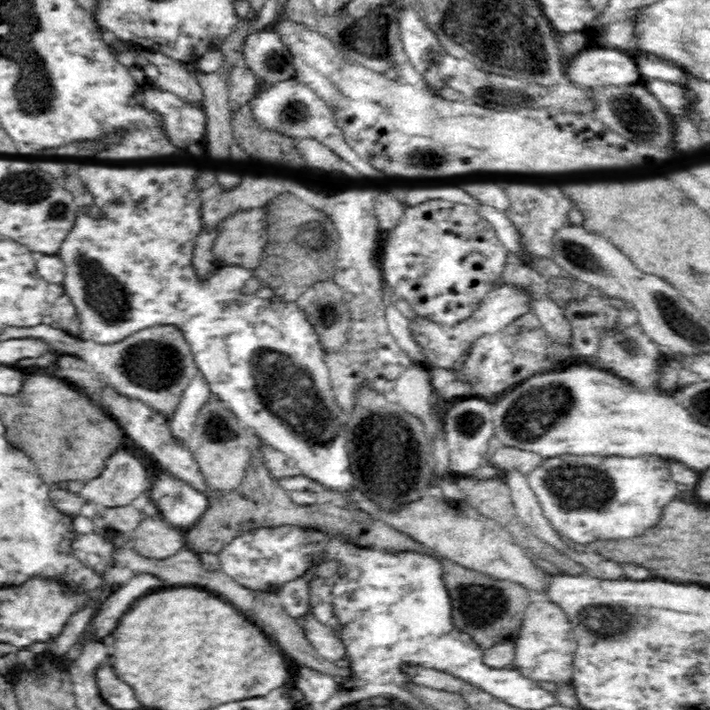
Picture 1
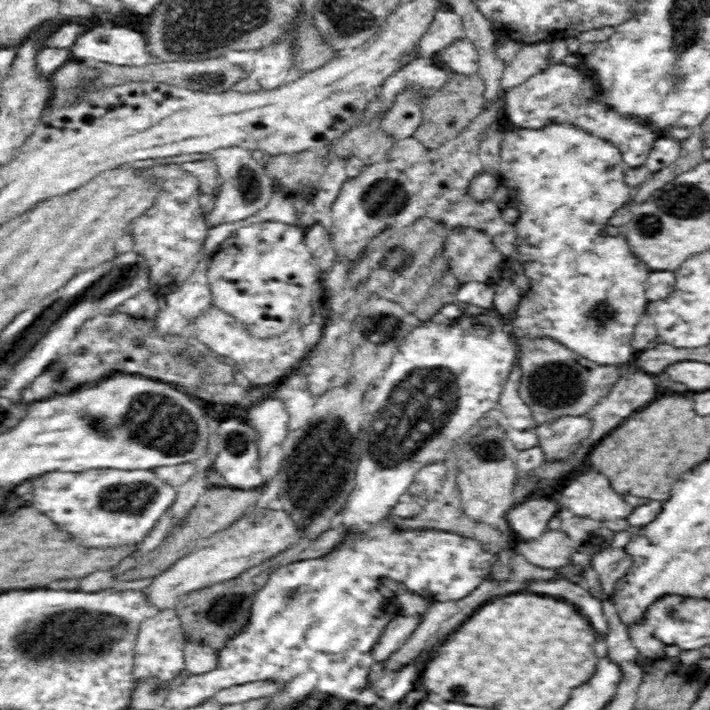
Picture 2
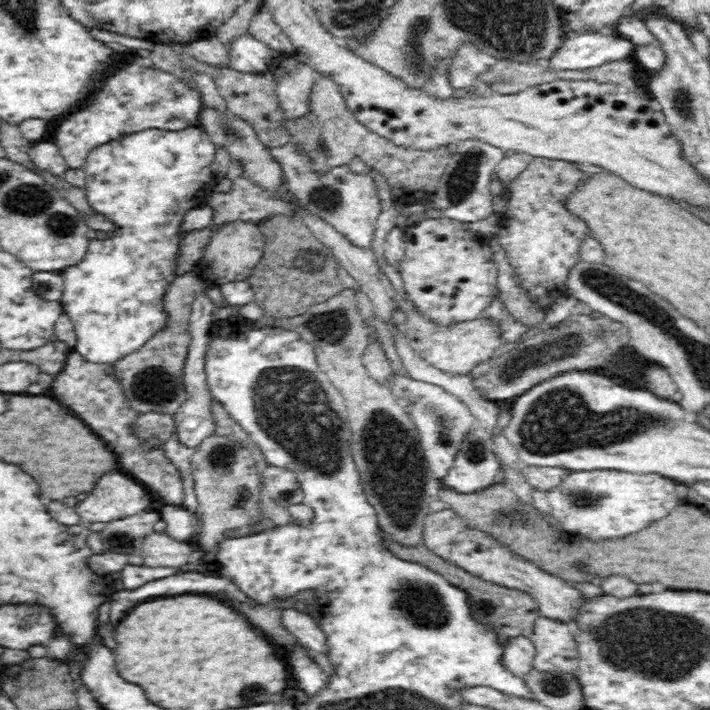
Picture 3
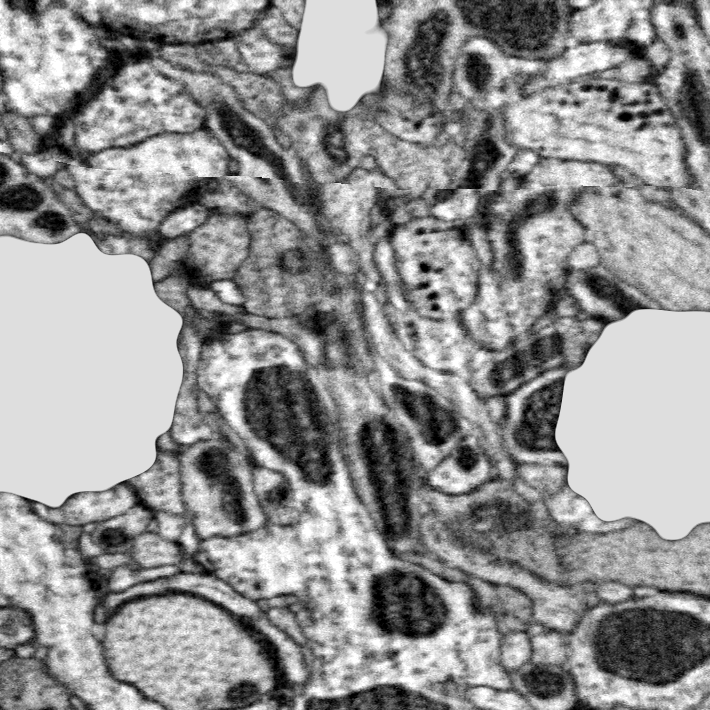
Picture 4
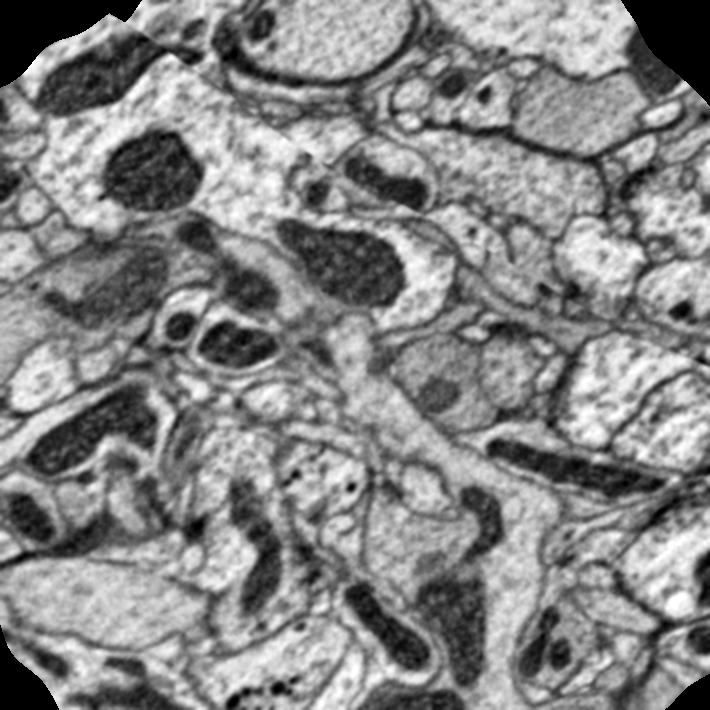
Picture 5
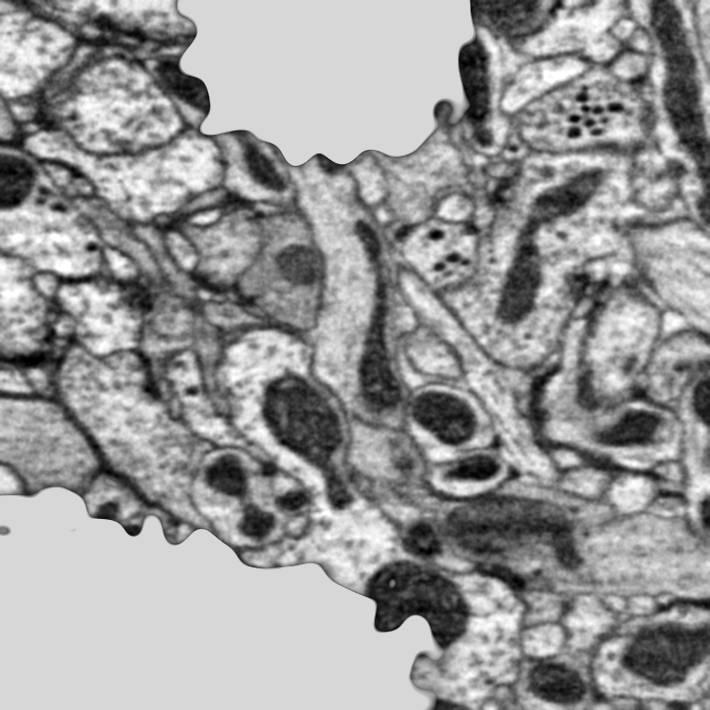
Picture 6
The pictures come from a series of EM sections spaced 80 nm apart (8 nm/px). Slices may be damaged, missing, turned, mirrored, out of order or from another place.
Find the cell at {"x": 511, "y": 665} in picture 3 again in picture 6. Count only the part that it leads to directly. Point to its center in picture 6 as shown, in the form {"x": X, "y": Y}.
{"x": 542, "y": 640}

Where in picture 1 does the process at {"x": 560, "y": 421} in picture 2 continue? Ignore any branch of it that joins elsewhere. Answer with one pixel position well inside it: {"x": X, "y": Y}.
{"x": 146, "y": 427}

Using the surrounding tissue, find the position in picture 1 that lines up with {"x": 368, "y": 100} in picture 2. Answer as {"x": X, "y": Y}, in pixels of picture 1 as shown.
{"x": 342, "y": 122}

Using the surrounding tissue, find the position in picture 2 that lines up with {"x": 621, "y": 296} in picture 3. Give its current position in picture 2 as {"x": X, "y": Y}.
{"x": 88, "y": 296}

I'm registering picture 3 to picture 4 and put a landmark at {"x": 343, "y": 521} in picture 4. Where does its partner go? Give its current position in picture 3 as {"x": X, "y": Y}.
{"x": 354, "y": 522}

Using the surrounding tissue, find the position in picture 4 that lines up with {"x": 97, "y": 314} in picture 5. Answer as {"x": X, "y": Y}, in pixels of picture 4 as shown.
{"x": 529, "y": 519}

